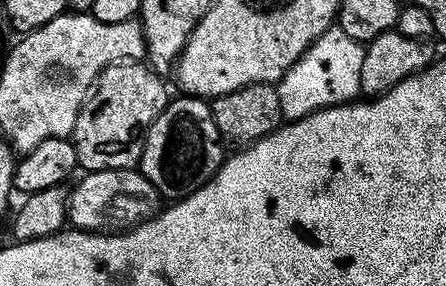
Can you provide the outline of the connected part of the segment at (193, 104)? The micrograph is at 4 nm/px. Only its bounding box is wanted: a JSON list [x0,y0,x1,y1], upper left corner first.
[138,93,225,201]

